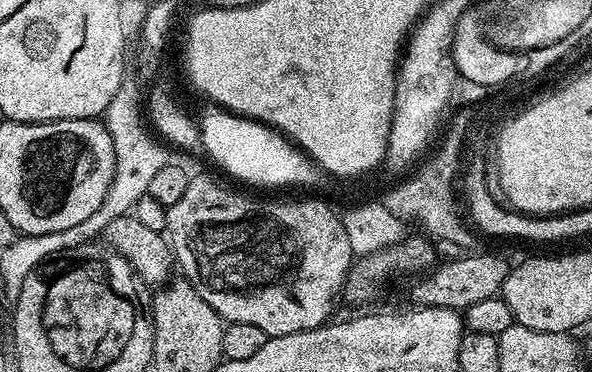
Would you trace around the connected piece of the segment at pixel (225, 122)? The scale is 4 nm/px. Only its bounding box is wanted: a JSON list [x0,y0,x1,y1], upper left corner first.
[201,107,321,185]

